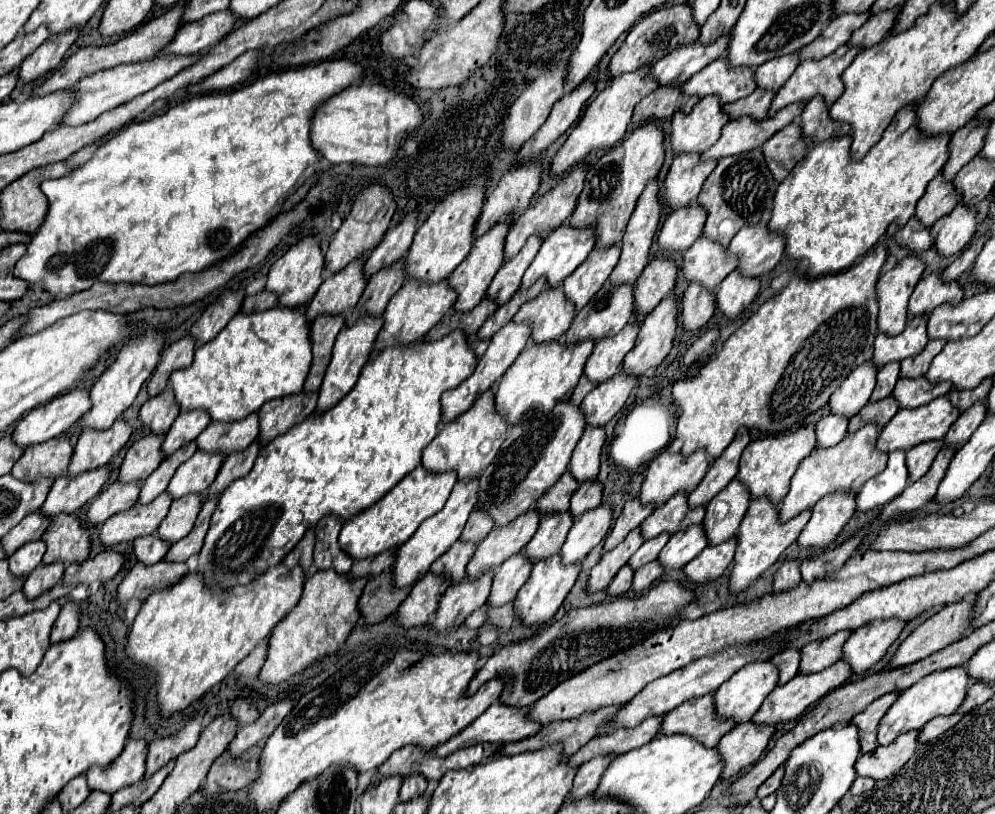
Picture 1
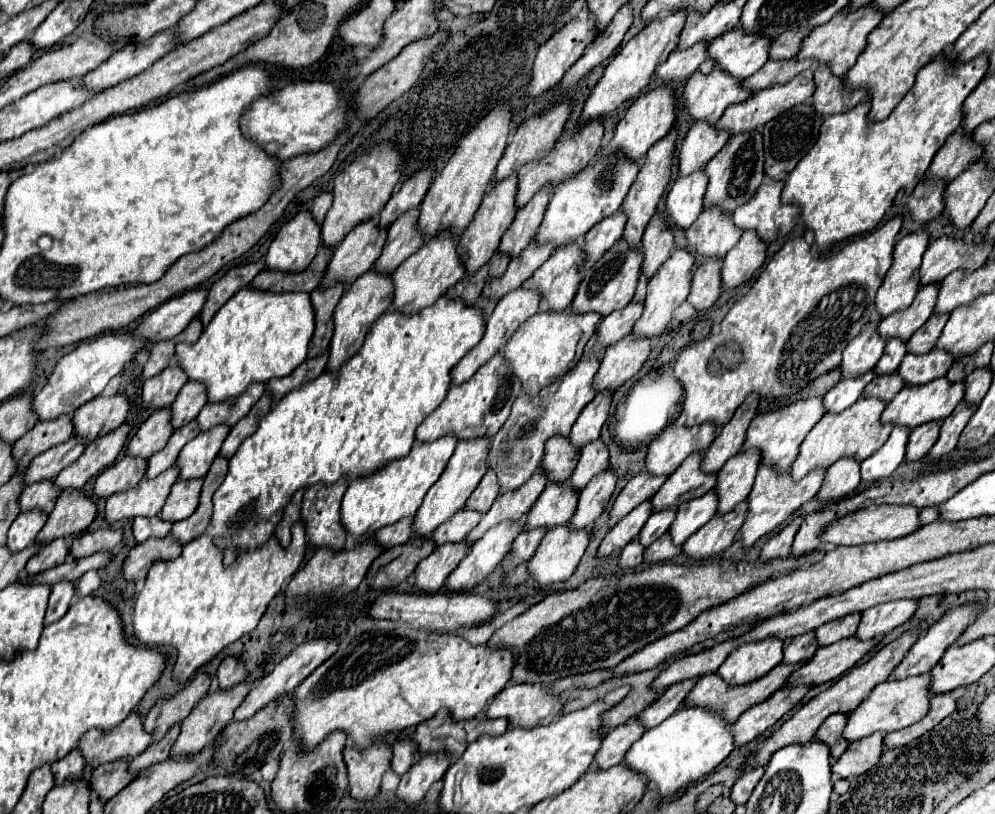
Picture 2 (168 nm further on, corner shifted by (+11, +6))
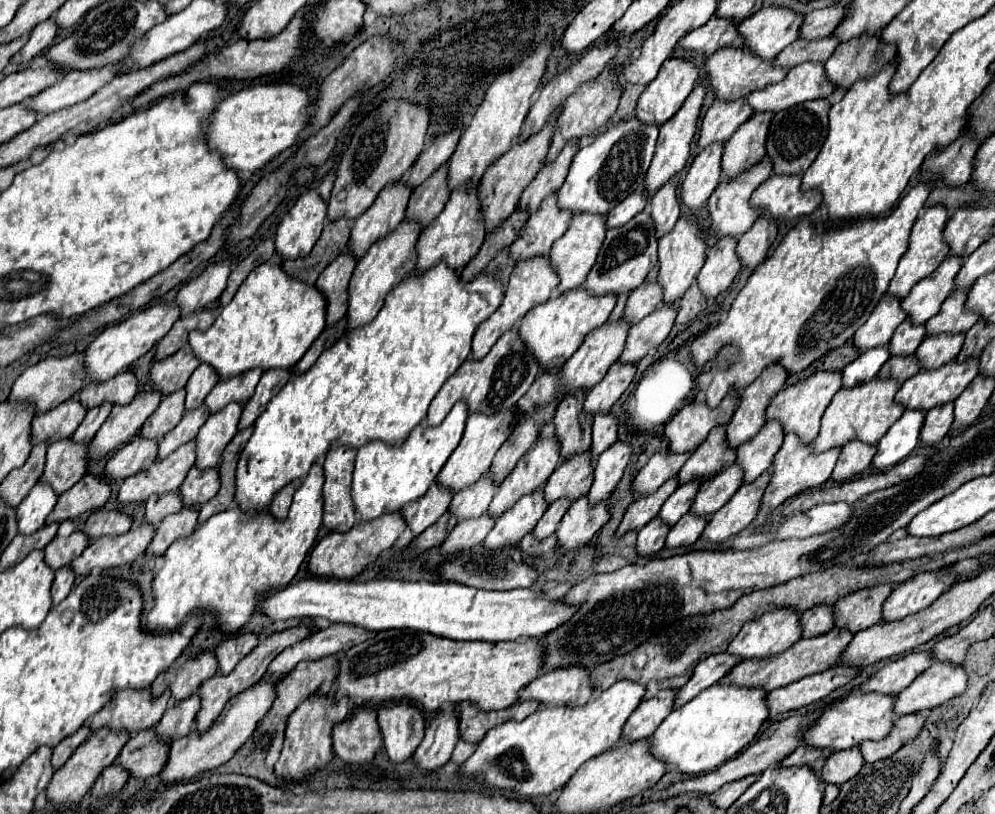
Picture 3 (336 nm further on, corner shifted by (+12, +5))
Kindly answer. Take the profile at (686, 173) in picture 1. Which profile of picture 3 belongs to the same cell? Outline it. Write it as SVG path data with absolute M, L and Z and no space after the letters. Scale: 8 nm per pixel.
M713 101L709 111L703 117L699 151L715 141L727 141L741 123L745 123L753 115L749 103L741 101Z

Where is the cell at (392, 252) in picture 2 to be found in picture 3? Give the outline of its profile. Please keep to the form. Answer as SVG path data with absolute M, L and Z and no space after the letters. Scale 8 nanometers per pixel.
M445 163L413 191L407 207L407 219L417 219L423 227L427 227L437 217L437 213L443 211L449 193L451 189L447 185L447 163Z

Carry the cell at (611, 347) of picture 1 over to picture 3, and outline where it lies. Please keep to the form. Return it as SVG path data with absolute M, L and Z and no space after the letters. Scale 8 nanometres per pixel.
M643 281L637 287L637 291L629 295L623 319L631 323L639 323L645 315L655 311L659 305L661 305L661 285L657 285L657 281L653 283Z

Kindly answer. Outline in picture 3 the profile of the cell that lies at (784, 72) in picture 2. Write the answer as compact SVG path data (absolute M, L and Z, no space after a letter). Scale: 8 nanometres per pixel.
M833 35L817 39L817 41L805 41L799 39L793 45L789 45L785 51L781 51L775 59L775 65L781 67L795 67L799 63L805 61L817 61L817 63L825 63L831 55L833 49L839 45L839 41L833 41Z

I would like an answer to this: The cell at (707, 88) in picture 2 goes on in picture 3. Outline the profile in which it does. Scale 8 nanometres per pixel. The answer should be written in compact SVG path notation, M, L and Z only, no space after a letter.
M727 45L725 49L719 49L707 59L707 73L711 77L715 97L725 99L725 101L735 101L735 99L747 97L751 91L765 89L771 83L779 83L781 79L785 79L789 69L777 69L773 61L757 61L757 57L753 57L753 53L749 53L749 49L745 47Z

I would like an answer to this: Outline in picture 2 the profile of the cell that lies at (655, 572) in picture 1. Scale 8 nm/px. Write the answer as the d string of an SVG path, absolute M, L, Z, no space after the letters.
M664 534L660 540L656 540L650 548L646 548L646 556L644 556L644 564L656 564L656 562L664 562L664 560L672 560L676 554L680 554L682 548L674 546L670 542L670 536Z

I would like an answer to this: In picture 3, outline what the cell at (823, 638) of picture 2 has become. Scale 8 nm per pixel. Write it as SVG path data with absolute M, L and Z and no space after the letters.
M879 583L873 587L859 589L853 595L847 595L835 603L837 613L837 627L847 627L849 631L857 633L881 621L881 609L885 599L891 595L893 585Z

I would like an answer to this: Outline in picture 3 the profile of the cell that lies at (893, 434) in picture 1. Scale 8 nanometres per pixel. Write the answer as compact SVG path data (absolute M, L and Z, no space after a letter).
M973 357L973 361L963 361L963 363L949 361L945 367L937 367L937 369L921 369L917 375L909 377L901 385L895 399L897 403L903 403L909 409L929 411L935 405L945 405L955 401L967 389L967 385L977 377L977 373L979 373L979 357Z

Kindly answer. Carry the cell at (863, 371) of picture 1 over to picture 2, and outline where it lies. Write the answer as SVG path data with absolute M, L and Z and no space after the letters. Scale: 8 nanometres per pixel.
M878 322L866 324L862 332L850 340L842 354L842 364L840 364L840 374L842 378L852 378L852 376L864 376L874 368L874 364L880 360L886 340L882 340L876 332Z

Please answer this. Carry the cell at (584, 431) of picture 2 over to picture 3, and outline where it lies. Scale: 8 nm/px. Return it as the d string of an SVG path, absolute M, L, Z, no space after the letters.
M615 361L609 371L605 373L605 377L599 381L599 385L595 385L585 399L585 411L591 415L597 413L607 413L611 409L611 405L625 393L625 389L631 385L633 377L635 377L637 365L619 365L619 361Z

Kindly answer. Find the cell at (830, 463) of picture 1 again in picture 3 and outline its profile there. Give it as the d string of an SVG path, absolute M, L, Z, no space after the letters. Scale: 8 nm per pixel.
M873 377L867 383L861 383L849 389L839 389L823 415L821 431L813 443L817 453L827 451L831 447L843 447L847 441L853 441L853 439L875 445L887 433L889 425L893 425L893 421L897 421L905 411L905 405L895 403L895 393L899 391L899 387L901 385L893 379Z

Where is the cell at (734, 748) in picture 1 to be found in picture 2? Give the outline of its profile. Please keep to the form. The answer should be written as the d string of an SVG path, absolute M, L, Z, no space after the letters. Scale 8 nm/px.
M798 686L792 690L778 690L770 698L766 698L762 704L756 704L748 708L734 724L732 724L732 736L734 746L746 746L754 738L762 736L768 728L772 728L786 712L790 712L808 692L808 686Z

